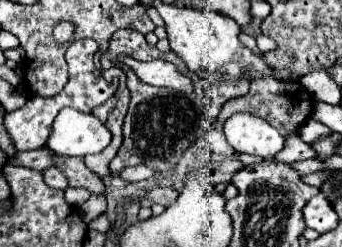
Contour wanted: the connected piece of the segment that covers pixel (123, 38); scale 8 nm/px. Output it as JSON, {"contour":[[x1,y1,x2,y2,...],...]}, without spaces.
{"contour":[[129,28,117,30,117,32,113,34,111,46,109,46,101,57,103,69,108,69,110,58,117,56,117,54,133,56,135,60,141,60,141,62,147,62,147,58,149,58,149,60,151,60,151,58,161,58,161,60,173,62,173,64,179,68,181,74,185,74,183,68,187,68,187,66,183,66,183,62,181,62,181,58,179,58,177,54,173,54,173,52,169,52,169,54,159,52,155,46,149,46,149,44,145,42,145,36,143,36,143,34,139,34,137,30,129,30]]}

